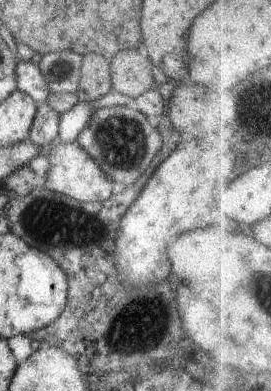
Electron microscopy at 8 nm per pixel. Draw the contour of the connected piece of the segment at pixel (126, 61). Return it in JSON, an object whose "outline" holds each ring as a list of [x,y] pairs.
{"outline":[[[122,49],[109,62],[111,86],[115,91],[138,98],[146,91],[157,89],[158,85],[151,76],[151,59],[147,59],[138,49]]]}

